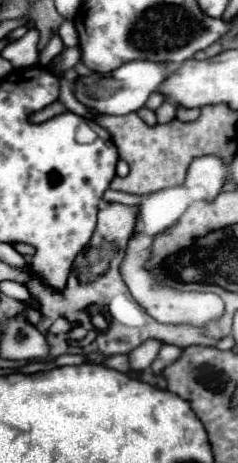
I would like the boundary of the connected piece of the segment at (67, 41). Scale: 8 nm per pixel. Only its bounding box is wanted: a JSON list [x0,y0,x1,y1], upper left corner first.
[58,20,79,49]

